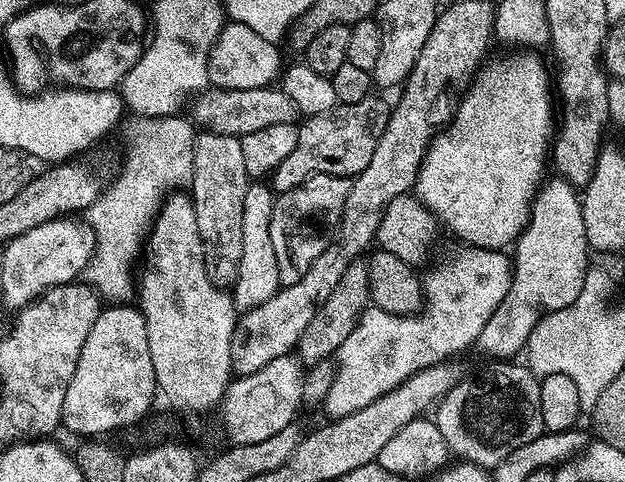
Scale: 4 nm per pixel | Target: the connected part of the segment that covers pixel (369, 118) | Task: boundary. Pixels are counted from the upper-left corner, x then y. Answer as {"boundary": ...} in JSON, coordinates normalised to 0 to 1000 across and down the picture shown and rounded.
{"boundary":[[[603,201],[566,210],[566,218],[539,214],[522,234],[494,239],[475,261],[477,297],[432,361],[432,388],[437,398],[453,400],[486,380],[498,363],[549,363],[568,367],[592,342],[598,309],[621,257],[622,216]]]}

